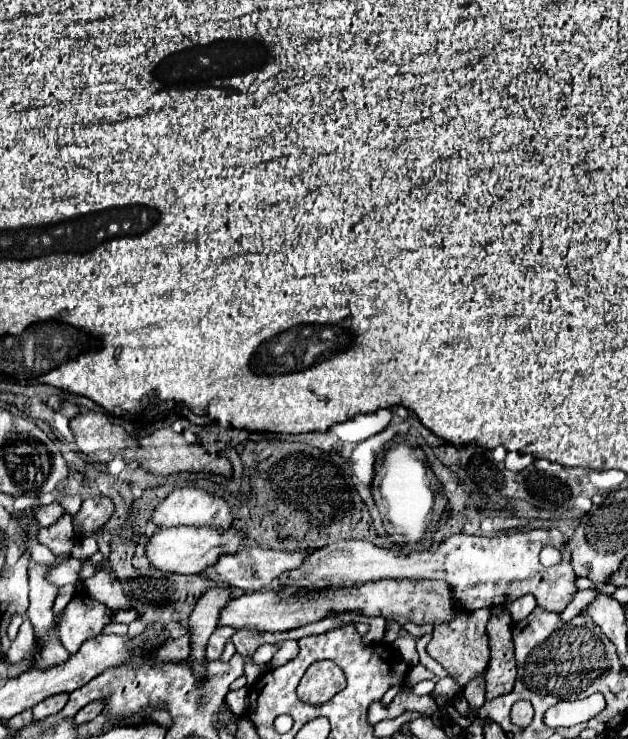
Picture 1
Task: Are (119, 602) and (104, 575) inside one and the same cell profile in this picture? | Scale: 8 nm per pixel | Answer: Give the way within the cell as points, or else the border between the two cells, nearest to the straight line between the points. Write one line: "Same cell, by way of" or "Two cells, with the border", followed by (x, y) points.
Same cell, by way of (114, 600)

